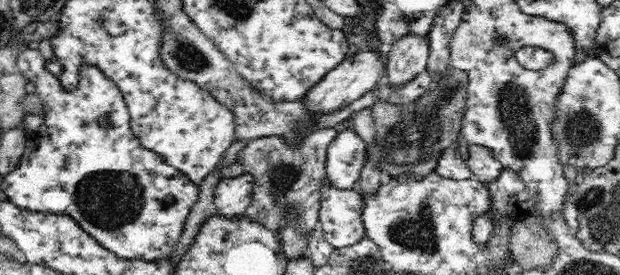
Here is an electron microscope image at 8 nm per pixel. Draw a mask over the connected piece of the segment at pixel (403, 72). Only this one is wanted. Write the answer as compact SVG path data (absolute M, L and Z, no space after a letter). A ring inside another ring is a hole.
M409 32L391 42L388 53L388 78L390 82L405 82L425 70L431 50L430 34Z

